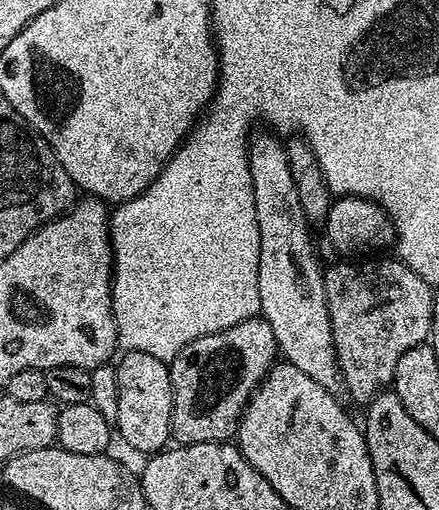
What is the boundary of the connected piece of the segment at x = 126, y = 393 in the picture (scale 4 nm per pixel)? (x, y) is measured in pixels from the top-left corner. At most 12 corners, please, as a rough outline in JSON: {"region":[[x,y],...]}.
{"region":[[147,352],[116,359],[119,438],[144,456],[173,433],[168,365]]}

